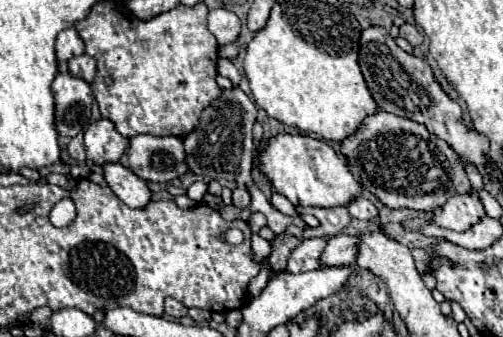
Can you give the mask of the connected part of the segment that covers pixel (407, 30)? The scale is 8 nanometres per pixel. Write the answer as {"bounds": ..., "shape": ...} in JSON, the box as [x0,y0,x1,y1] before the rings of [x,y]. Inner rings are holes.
{"bounds":[399,24,423,46],"shape":[[[403,24],[399,30],[401,30],[401,36],[403,36],[411,46],[419,46],[419,44],[423,42],[421,32],[419,32],[413,24]]]}

